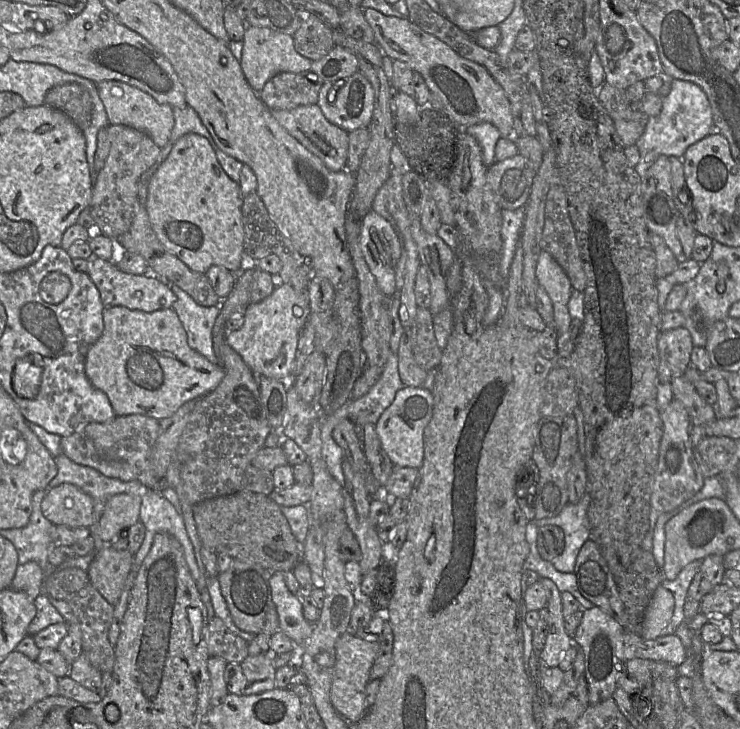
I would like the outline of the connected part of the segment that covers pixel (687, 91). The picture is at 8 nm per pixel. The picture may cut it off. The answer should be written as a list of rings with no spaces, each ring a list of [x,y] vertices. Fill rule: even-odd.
[[[672,79],[669,94],[662,98],[660,114],[649,117],[646,128],[636,143],[640,153],[640,161],[635,170],[641,178],[645,176],[647,170],[659,156],[665,155],[682,159],[689,146],[713,132],[718,132],[714,128],[707,96],[698,85],[685,80]]]

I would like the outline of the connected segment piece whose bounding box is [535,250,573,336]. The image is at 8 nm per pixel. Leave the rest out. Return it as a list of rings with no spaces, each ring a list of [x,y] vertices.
[[[545,250],[540,252],[536,278],[545,289],[553,305],[554,328],[557,336],[570,330],[571,316],[568,312],[568,301],[573,290],[570,279],[563,268]]]

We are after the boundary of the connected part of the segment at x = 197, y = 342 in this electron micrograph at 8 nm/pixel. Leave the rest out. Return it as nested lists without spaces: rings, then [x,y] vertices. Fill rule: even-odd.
[[[168,284],[176,296],[172,309],[177,313],[187,335],[190,348],[202,354],[213,364],[220,364],[213,349],[212,329],[219,313],[220,303],[215,306],[203,306],[179,288]]]

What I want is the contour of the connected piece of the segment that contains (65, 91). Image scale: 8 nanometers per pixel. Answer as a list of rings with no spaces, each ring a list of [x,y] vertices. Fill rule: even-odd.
[[[67,83],[51,88],[45,105],[65,113],[83,131],[92,119],[93,102],[88,90],[77,83]]]

